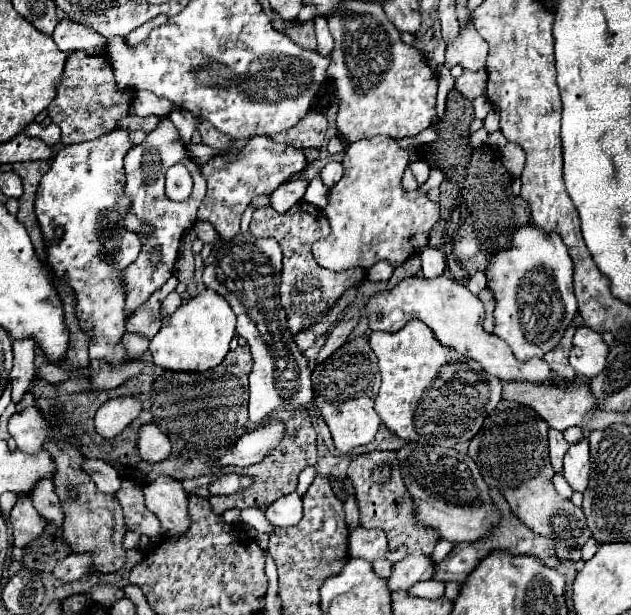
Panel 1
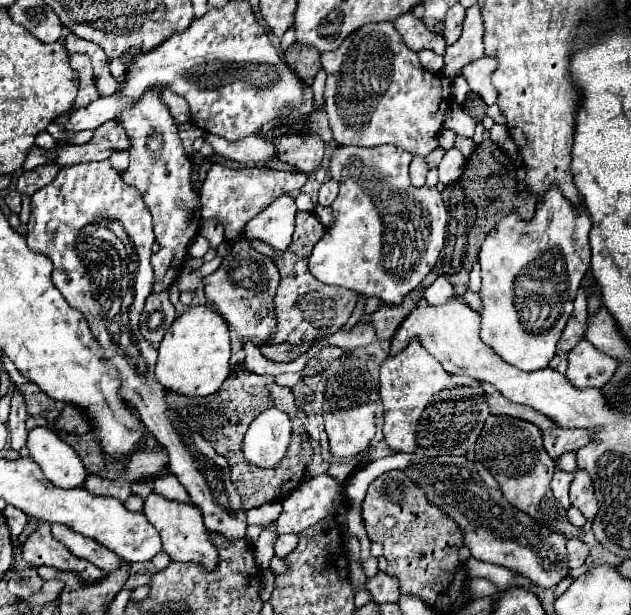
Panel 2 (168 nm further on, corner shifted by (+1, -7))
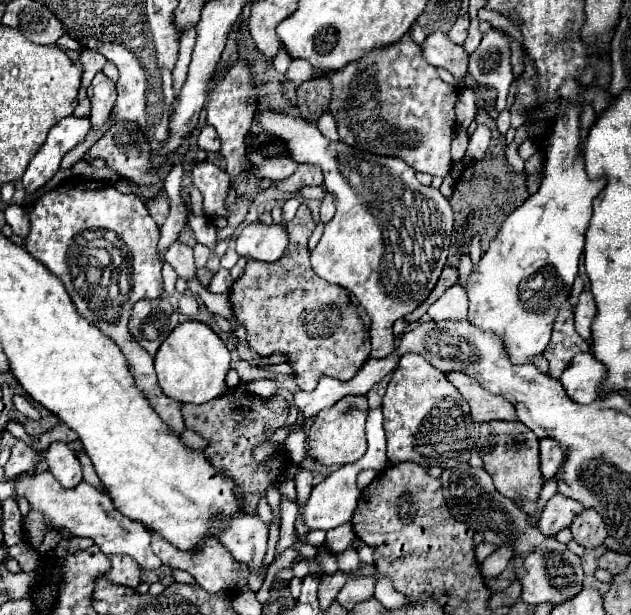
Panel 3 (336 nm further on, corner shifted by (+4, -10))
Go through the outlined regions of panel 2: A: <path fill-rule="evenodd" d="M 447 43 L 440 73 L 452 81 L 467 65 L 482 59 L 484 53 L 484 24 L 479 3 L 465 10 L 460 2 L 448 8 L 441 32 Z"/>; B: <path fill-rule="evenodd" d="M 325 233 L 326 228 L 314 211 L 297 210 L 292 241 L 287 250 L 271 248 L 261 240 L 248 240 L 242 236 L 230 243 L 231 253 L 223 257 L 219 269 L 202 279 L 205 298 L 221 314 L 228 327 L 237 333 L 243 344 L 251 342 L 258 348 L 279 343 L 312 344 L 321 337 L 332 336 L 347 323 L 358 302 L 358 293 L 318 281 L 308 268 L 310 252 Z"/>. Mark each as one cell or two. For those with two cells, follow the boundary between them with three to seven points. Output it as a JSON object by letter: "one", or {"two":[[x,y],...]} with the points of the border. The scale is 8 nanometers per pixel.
{"A":{"two":[[466,10],[462,18],[458,38],[447,45]]},"B":{"two":[[252,240],[250,244],[273,262],[280,277],[273,300],[275,328],[270,343]]}}

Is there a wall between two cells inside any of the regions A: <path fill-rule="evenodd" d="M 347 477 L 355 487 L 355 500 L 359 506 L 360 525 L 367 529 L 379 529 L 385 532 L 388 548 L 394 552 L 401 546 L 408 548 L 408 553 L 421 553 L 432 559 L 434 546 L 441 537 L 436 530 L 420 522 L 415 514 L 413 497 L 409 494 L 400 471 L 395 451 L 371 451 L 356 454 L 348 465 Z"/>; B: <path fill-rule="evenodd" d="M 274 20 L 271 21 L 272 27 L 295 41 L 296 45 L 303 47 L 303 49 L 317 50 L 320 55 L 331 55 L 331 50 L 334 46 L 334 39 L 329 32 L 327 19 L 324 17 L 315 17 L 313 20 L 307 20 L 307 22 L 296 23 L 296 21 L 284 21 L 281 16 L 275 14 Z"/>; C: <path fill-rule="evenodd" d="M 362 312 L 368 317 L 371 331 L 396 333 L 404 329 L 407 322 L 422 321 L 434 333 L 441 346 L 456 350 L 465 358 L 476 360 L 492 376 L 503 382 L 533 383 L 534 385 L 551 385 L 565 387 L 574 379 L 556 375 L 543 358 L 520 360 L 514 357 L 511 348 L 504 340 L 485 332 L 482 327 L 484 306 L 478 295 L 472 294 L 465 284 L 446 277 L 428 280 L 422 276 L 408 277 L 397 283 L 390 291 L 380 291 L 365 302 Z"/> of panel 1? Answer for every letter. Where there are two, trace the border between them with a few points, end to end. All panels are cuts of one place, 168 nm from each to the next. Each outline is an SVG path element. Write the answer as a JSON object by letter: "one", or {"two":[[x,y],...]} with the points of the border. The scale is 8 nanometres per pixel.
{"A":"one","B":{"two":[[313,20],[315,35],[316,49]]},"C":"one"}

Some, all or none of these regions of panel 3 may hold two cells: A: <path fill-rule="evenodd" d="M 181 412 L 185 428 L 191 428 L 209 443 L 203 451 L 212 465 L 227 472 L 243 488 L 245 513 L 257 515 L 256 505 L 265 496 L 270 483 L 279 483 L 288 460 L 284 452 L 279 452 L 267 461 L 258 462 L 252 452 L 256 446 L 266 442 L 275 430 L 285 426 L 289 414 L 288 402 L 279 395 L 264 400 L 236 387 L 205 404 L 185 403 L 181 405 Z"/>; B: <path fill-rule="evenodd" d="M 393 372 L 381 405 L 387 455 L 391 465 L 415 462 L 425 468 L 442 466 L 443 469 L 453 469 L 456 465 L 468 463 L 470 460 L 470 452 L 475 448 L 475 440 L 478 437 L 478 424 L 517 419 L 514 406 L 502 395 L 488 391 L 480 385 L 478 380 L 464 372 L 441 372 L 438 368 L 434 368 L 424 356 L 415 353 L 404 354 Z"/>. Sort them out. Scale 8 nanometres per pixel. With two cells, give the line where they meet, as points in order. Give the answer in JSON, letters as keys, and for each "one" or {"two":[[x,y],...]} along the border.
{"A":"one","B":{"two":[[445,373],[446,379],[468,404],[471,418],[477,424]]}}

